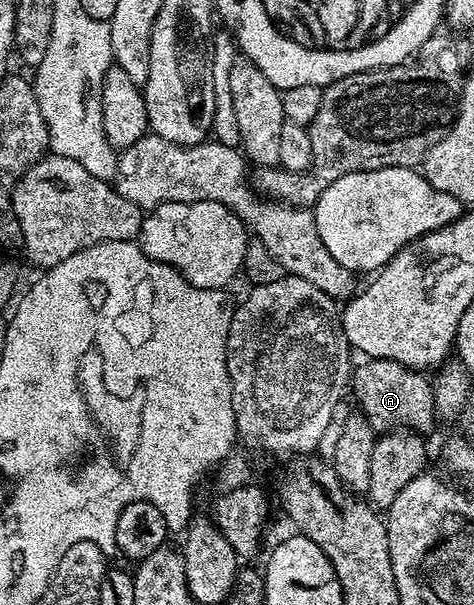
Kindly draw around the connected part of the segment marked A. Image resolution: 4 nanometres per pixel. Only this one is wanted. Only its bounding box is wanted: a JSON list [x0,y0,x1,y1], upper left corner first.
[350,358,438,434]

